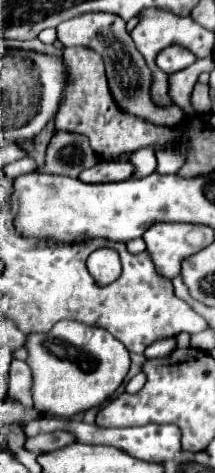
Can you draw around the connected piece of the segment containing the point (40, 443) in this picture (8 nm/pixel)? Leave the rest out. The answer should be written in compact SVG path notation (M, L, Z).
M56 430L56 432L50 432L50 434L40 434L40 436L34 436L34 438L28 438L26 440L26 448L32 450L32 452L54 452L58 448L64 448L68 444L74 444L76 438L72 436L72 432L68 430Z

